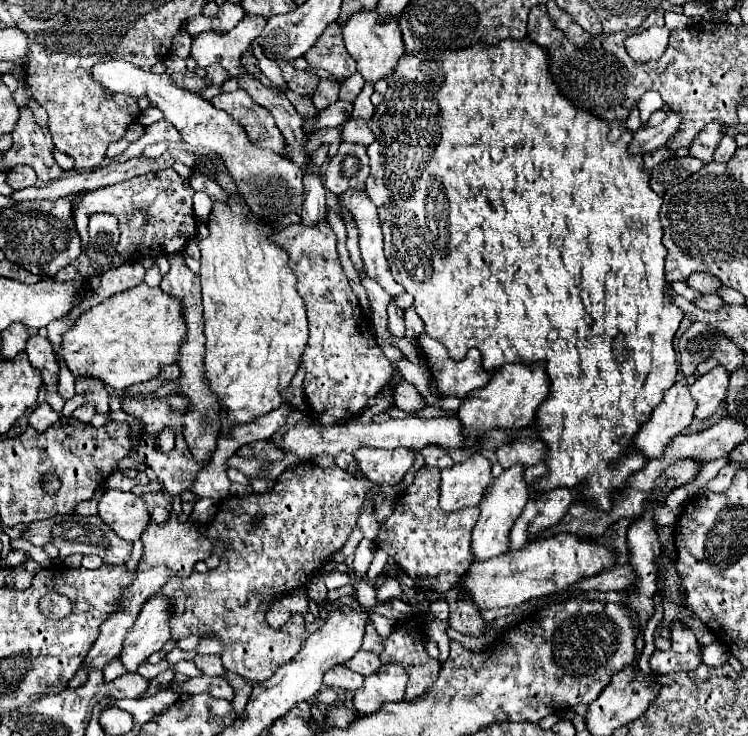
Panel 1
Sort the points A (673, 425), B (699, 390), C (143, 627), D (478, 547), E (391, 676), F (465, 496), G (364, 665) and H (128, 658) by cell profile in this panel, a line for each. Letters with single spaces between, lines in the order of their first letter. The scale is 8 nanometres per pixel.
A
B
C H
D
E
F
G

